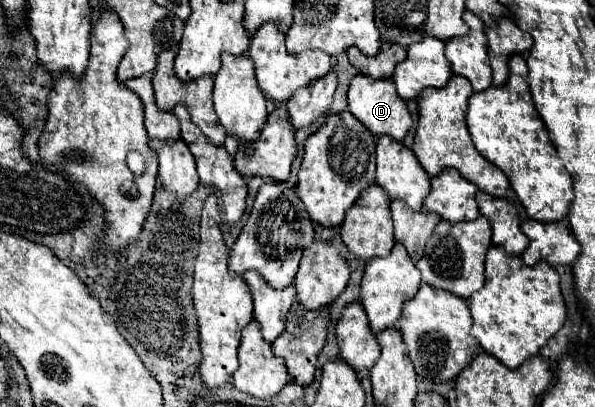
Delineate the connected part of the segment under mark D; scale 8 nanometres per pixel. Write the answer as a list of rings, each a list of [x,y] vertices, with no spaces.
[[[356,75],[348,89],[348,111],[370,131],[374,137],[388,135],[394,141],[402,141],[412,127],[412,117],[406,107],[406,101],[400,99],[392,81],[372,81],[370,77]]]

